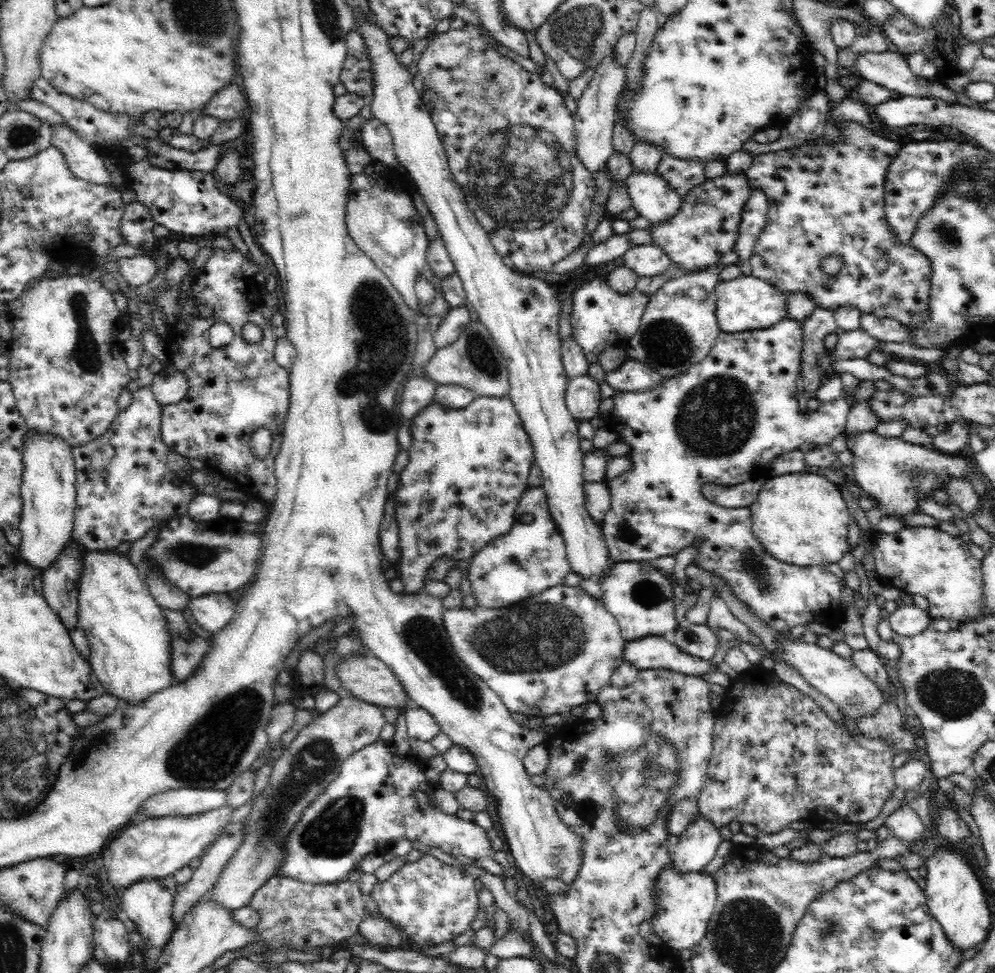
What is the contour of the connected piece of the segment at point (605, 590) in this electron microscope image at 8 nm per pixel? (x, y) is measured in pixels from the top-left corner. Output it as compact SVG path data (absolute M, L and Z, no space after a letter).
M620 561L610 564L599 578L599 601L612 614L625 640L641 636L670 636L675 629L673 586L666 574L656 569L650 561Z

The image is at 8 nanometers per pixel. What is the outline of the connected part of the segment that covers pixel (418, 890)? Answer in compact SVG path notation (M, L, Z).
M424 853L420 860L409 862L396 870L388 880L376 882L369 897L378 913L390 925L398 928L414 944L435 948L451 942L470 929L480 912L475 879L461 869L446 865L432 854Z

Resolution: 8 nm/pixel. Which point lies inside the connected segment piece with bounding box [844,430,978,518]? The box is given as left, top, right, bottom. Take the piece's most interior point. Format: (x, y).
(896, 473)

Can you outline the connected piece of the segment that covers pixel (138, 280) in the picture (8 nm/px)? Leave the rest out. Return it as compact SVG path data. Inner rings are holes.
M154 254L135 255L132 258L123 257L114 261L120 271L120 276L128 284L129 290L146 284L154 277L157 263Z

